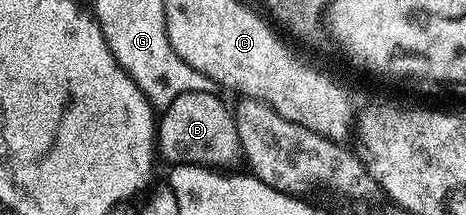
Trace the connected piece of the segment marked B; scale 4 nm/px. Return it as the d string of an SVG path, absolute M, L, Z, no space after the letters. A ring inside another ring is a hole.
M183 93L176 101L164 108L157 123L156 142L160 156L169 161L168 164L178 165L180 163L197 163L202 166L226 167L235 159L239 159L242 151L240 149L240 138L237 137L234 114L229 107L219 99L218 94L209 93Z

